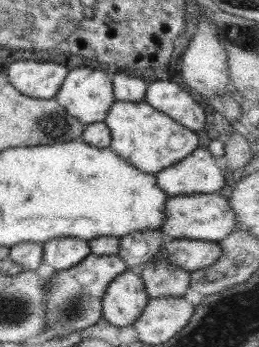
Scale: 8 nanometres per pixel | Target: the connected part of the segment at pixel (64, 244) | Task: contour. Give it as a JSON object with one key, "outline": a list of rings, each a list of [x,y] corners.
{"outline":[[[57,237],[42,243],[42,259],[56,271],[74,267],[89,253],[88,241],[81,238]]]}

